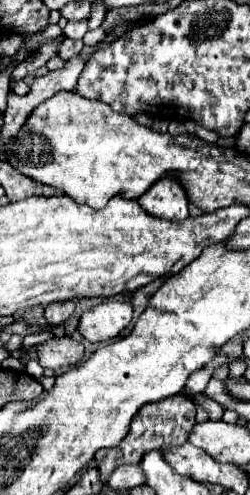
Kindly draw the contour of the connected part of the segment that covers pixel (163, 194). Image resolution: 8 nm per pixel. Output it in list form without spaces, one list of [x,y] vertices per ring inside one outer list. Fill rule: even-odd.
[[[173,172],[159,178],[141,198],[139,204],[143,210],[157,218],[167,220],[185,220],[189,216],[189,198],[185,194],[185,188],[181,188],[181,182],[175,178]]]

